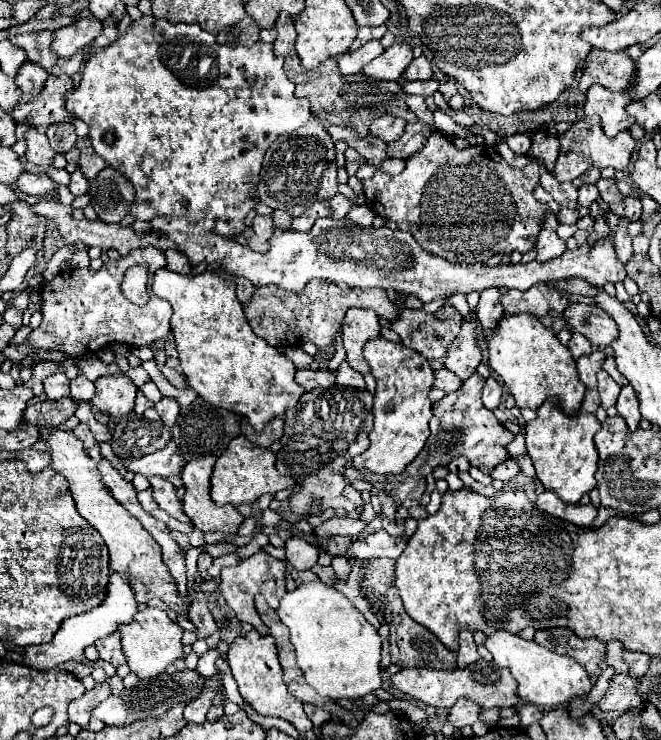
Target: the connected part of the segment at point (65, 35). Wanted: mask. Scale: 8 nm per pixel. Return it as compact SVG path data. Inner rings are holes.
M82 18L70 26L64 26L54 32L52 40L52 52L60 58L70 58L84 46L88 46L102 30L100 20L96 18Z

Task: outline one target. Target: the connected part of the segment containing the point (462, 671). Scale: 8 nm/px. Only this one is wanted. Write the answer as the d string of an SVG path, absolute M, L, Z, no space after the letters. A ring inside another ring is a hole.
M478 660L476 664L470 664L470 668L456 668L456 670L426 670L426 668L402 668L398 674L392 676L392 684L412 696L414 700L420 700L428 706L436 708L450 708L458 698L468 698L480 708L504 708L504 706L516 706L520 698L516 696L516 680L510 676L510 670L500 670L492 662Z

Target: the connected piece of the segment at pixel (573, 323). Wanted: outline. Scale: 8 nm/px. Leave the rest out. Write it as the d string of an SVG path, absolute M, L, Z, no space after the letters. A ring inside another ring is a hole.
M576 302L566 308L564 318L572 332L584 334L598 348L606 348L618 338L618 324L600 306Z

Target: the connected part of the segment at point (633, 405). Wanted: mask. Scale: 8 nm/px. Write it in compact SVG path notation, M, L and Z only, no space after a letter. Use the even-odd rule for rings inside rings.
M630 386L622 388L620 398L616 402L616 408L618 408L618 414L624 416L624 420L628 422L628 428L634 432L638 428L642 416L640 416L640 410L638 410L638 398L634 396L634 390Z

